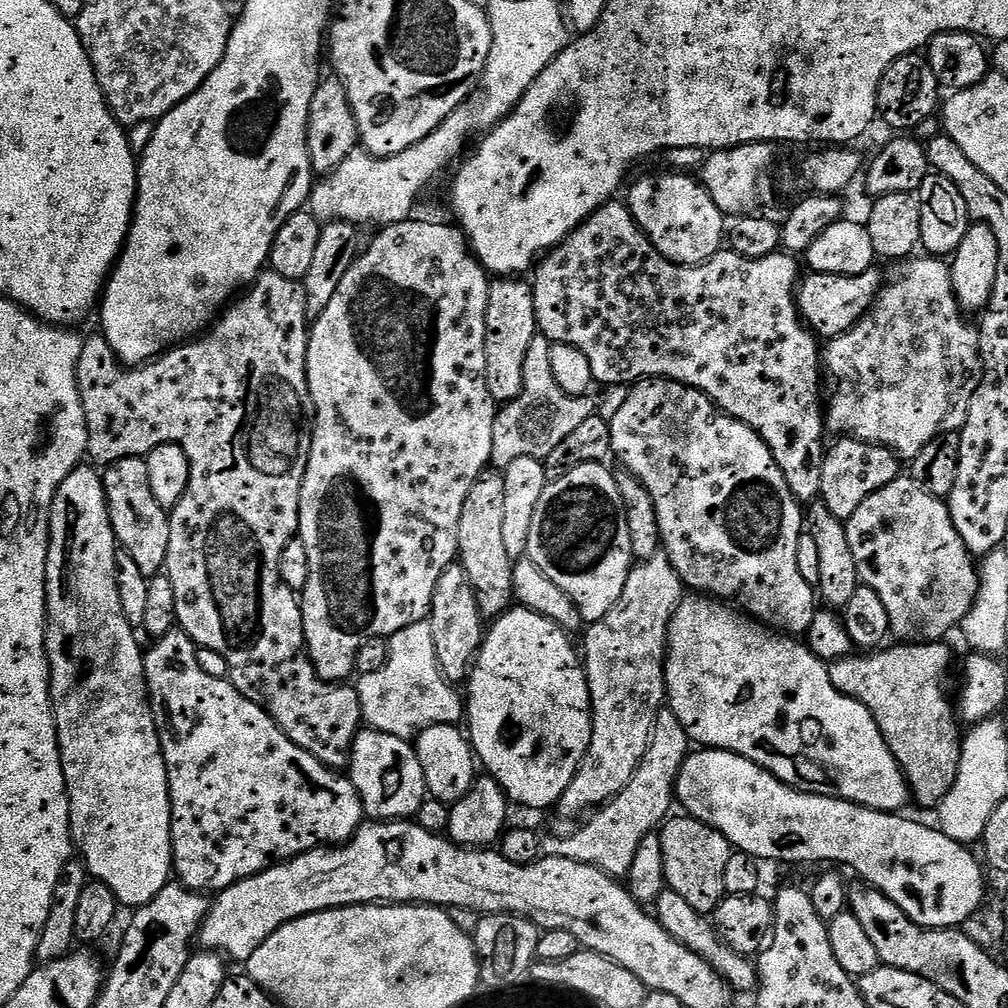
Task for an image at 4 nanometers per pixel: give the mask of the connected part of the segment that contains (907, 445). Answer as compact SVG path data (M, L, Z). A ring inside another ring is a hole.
M940 258L924 259L928 260L913 259L904 276L877 296L871 313L850 331L827 341L822 352L827 375L829 372L840 383L840 389L826 404L827 431L867 444L881 444L908 462L945 432L959 433L966 422L968 404L984 376L980 330L975 323L964 321L965 313L954 294L951 267Z

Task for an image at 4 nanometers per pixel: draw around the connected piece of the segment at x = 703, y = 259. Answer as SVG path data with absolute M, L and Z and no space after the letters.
M664 170L661 176L644 176L627 189L626 203L640 229L664 257L675 264L704 264L721 251L726 240L726 217L695 175Z

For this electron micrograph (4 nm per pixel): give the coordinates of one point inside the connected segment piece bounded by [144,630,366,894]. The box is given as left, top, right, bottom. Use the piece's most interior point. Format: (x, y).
(244, 796)

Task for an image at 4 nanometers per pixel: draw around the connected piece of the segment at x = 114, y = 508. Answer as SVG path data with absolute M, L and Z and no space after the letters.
M122 458L103 473L103 478L108 491L108 512L112 515L112 528L116 531L119 547L138 562L138 570L142 570L144 576L161 575L168 562L170 516L158 498L154 498L147 463L140 458Z

